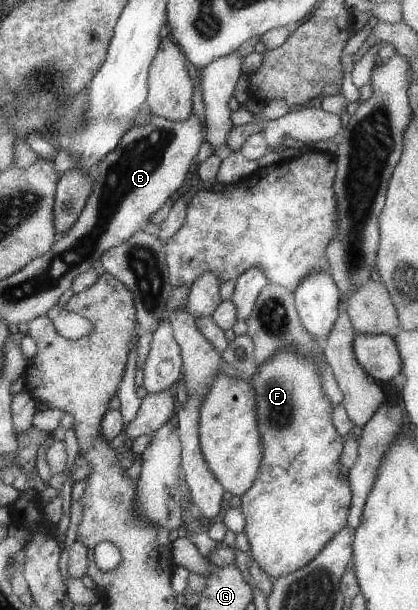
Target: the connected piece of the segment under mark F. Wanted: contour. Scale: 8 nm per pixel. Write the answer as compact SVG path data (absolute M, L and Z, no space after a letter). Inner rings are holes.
M283 347L257 365L256 373L251 375L248 383L254 390L254 413L256 414L257 432L259 433L262 455L257 467L256 477L253 479L251 486L240 496L238 509L242 512L245 521L245 528L243 528L242 532L248 540L252 559L265 574L268 574L274 580L307 564L332 539L332 536L346 525L350 505L350 486L348 469L339 463L339 454L341 454L344 436L335 431L335 426L331 425L331 412L335 406L328 401L328 398L322 391L320 372L313 357L304 357L293 347Z

